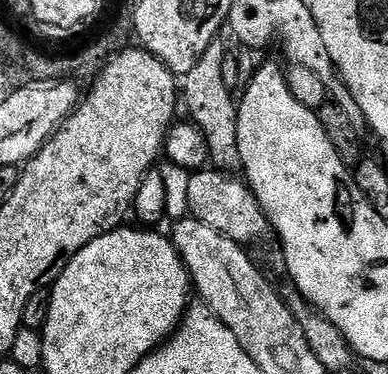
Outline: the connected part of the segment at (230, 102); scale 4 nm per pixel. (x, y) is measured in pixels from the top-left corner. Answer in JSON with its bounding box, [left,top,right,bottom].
[182,43,241,173]

